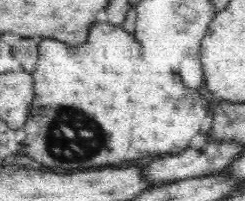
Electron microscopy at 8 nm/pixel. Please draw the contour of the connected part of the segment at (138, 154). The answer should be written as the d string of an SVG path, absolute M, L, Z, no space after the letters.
M94 23L90 27L90 33L88 33L88 39L82 42L82 45L64 45L60 41L54 41L54 39L42 39L40 42L40 53L32 76L34 79L34 99L28 113L28 120L22 128L25 132L25 139L22 143L22 153L26 149L26 155L30 155L32 159L36 159L38 163L46 165L52 169L52 173L60 173L60 175L70 175L70 173L78 173L78 171L84 171L84 169L90 169L90 167L104 167L104 165L118 165L122 161L128 161L128 159L142 159L146 155L155 157L156 155L164 154L176 154L182 150L188 148L190 141L194 135L202 133L204 129L200 127L206 127L210 118L208 115L208 109L206 105L202 103L200 99L200 93L198 89L188 89L184 83L182 83L182 75L178 75L178 71L172 71L170 69L170 63L164 59L164 57L158 57L154 55L152 51L146 51L142 49L142 45L134 39L133 35L130 35L128 31L124 31L122 26L110 25L108 23Z

